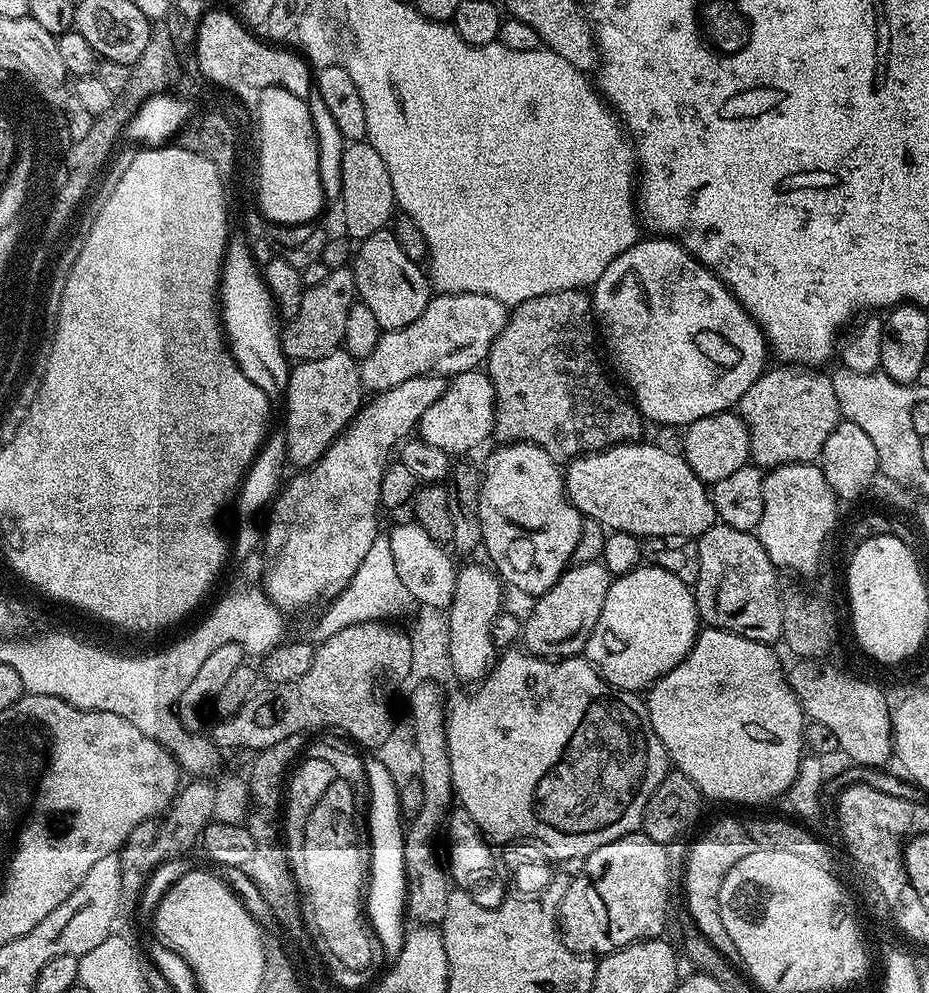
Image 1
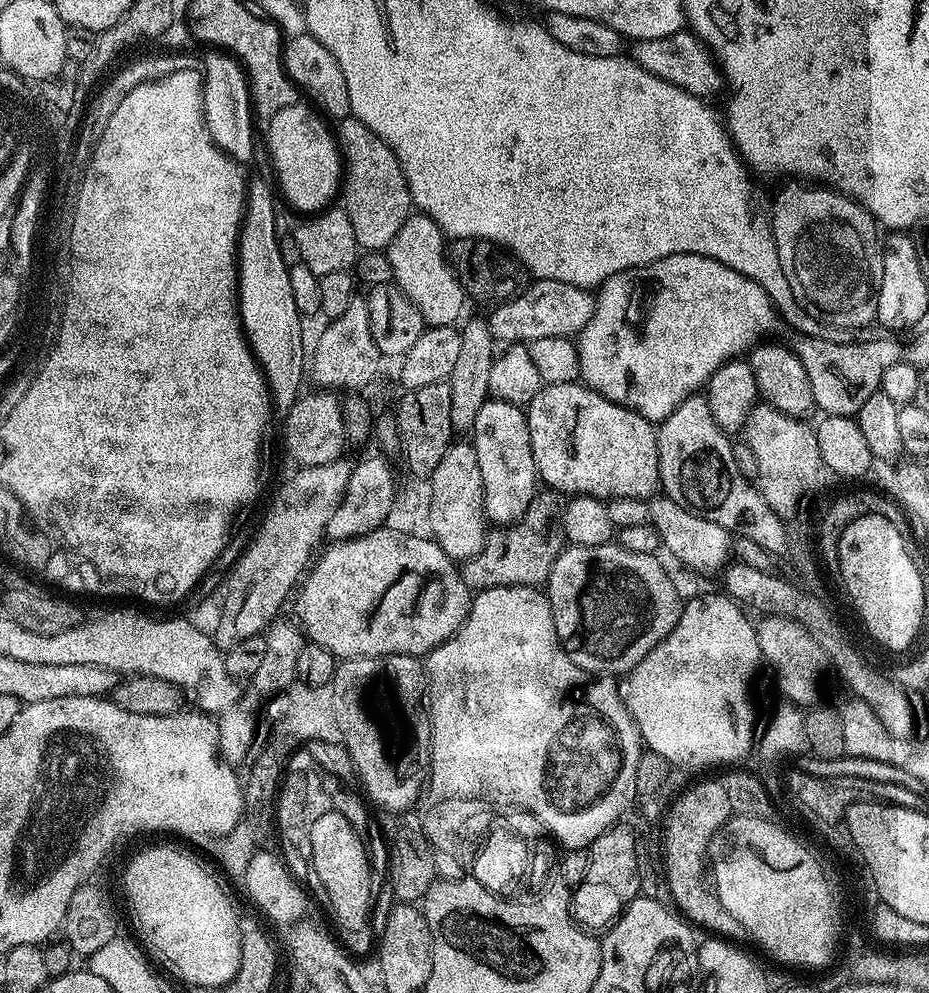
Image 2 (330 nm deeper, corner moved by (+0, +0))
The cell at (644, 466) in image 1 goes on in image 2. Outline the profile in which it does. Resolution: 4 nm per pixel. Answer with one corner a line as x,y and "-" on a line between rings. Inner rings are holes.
580,382
575,384
544,384
539,394
526,405
526,415
530,430
530,450
534,454
536,469
540,471
541,481
551,491
567,494
569,497
596,496
605,502
609,500
648,500
657,495
660,488
660,459
656,445
656,428
653,421
642,418
642,414
638,414
633,408
610,402
602,394
598,394

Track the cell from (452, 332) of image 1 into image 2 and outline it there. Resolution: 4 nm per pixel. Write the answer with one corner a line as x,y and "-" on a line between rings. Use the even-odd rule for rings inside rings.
536,280
529,283
513,300
495,305
486,316
489,330
497,341
531,342
538,338
579,337
580,331
594,314
596,297
587,288
570,286
566,282

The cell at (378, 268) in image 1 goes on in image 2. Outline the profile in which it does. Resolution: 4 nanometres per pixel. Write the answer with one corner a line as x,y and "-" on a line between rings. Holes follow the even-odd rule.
413,211
406,222
402,222
402,230
394,234
386,251
395,287
414,306
418,306
425,325
455,325
461,319
460,311
464,308
466,293
460,279
452,271
452,265
448,263
446,237
438,222
431,220
425,212

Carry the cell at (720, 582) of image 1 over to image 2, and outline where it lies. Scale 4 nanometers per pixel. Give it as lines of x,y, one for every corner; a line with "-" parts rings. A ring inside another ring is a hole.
660,494
649,503
650,523
658,530
663,551
672,552
672,556
680,564
693,568
696,572
716,572
729,563
734,552
733,533
727,532
718,522
706,522
706,518
698,518
698,514
690,514
678,502

